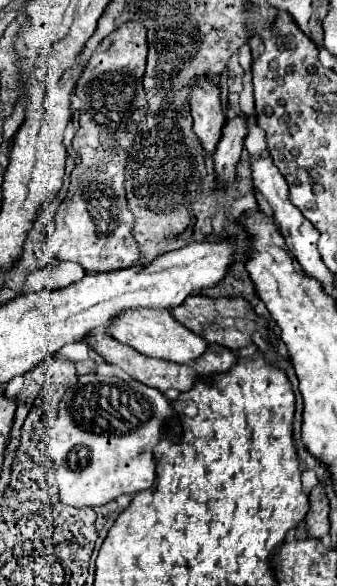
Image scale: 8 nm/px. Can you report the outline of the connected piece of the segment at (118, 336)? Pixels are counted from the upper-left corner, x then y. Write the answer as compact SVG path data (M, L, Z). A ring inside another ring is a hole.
M131 310L131 312L125 312L111 324L109 332L121 344L127 344L133 350L139 350L141 354L145 354L149 358L161 358L161 360L169 360L169 362L177 362L177 364L197 360L207 350L205 338L201 338L201 336L193 334L189 328L181 326L171 316L169 310Z

